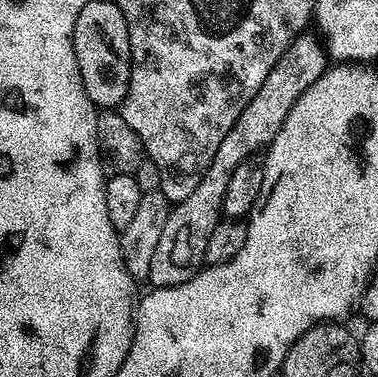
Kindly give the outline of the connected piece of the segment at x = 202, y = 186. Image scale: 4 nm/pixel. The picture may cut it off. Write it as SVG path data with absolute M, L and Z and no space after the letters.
M303 31L295 37L294 42L284 51L284 55L280 55L276 67L272 67L272 71L268 71L268 79L264 79L264 83L260 83L260 91L256 91L256 95L252 95L248 107L244 107L244 111L240 111L240 119L236 119L232 131L228 131L228 135L224 135L224 140L220 142L220 148L216 151L216 155L212 155L212 163L202 172L202 178L196 183L192 195L188 195L188 199L177 202L171 208L168 223L164 223L160 243L156 243L156 253L152 255L150 263L148 281L153 288L176 287L180 283L192 279L199 269L203 268L209 235L212 234L213 228L223 216L222 196L226 193L228 179L232 179L232 171L236 171L236 167L240 167L240 163L253 156L258 151L256 149L262 151L270 146L272 139L276 139L280 127L284 127L284 119L288 119L288 111L292 111L296 99L300 99L300 95L304 95L304 91L308 91L308 87L312 87L312 83L316 83L316 79L320 79L320 75L325 73L328 68L328 50L325 44L317 36L315 37L310 34L310 31Z

